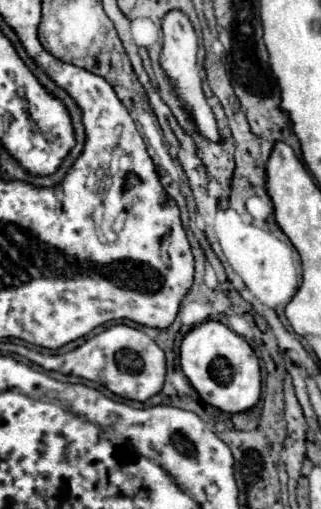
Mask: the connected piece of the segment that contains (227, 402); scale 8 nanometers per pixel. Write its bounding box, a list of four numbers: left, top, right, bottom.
[181,320,261,412]

